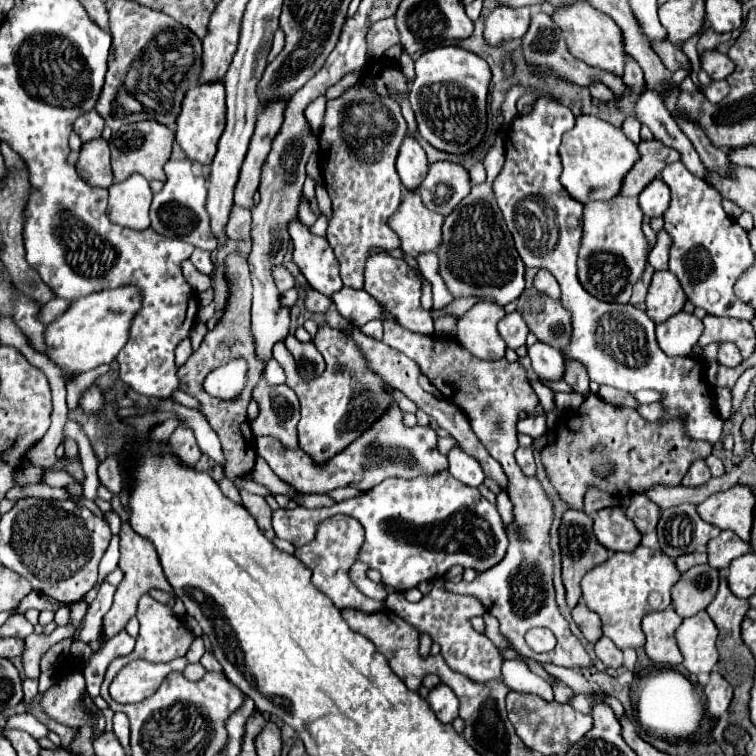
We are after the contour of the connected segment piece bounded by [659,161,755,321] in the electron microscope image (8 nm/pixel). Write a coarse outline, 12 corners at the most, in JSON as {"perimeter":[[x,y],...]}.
{"perimeter":[[681,161],[663,229],[687,299],[751,321],[733,293],[753,263],[747,231]]}

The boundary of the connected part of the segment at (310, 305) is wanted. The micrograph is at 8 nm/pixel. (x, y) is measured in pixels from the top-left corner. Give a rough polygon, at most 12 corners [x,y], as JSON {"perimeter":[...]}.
{"perimeter":[[307,287],[305,309],[325,315],[333,301]]}

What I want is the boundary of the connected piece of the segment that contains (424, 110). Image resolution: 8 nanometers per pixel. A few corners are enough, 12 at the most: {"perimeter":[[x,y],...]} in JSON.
{"perimeter":[[457,45],[415,61],[421,137],[465,153],[487,127],[487,61]]}

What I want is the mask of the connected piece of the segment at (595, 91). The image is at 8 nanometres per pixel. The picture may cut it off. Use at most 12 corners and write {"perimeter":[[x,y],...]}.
{"perimeter":[[603,83],[589,85],[591,97],[603,101],[611,101],[615,95]]}

